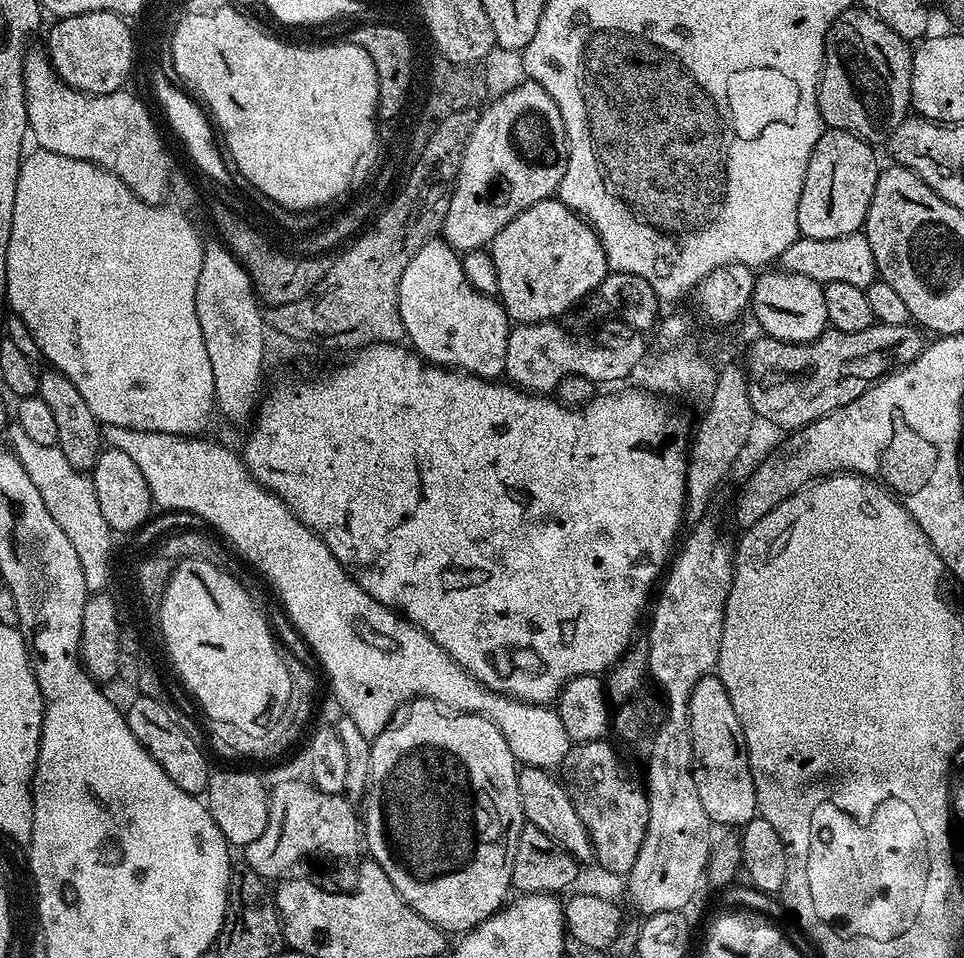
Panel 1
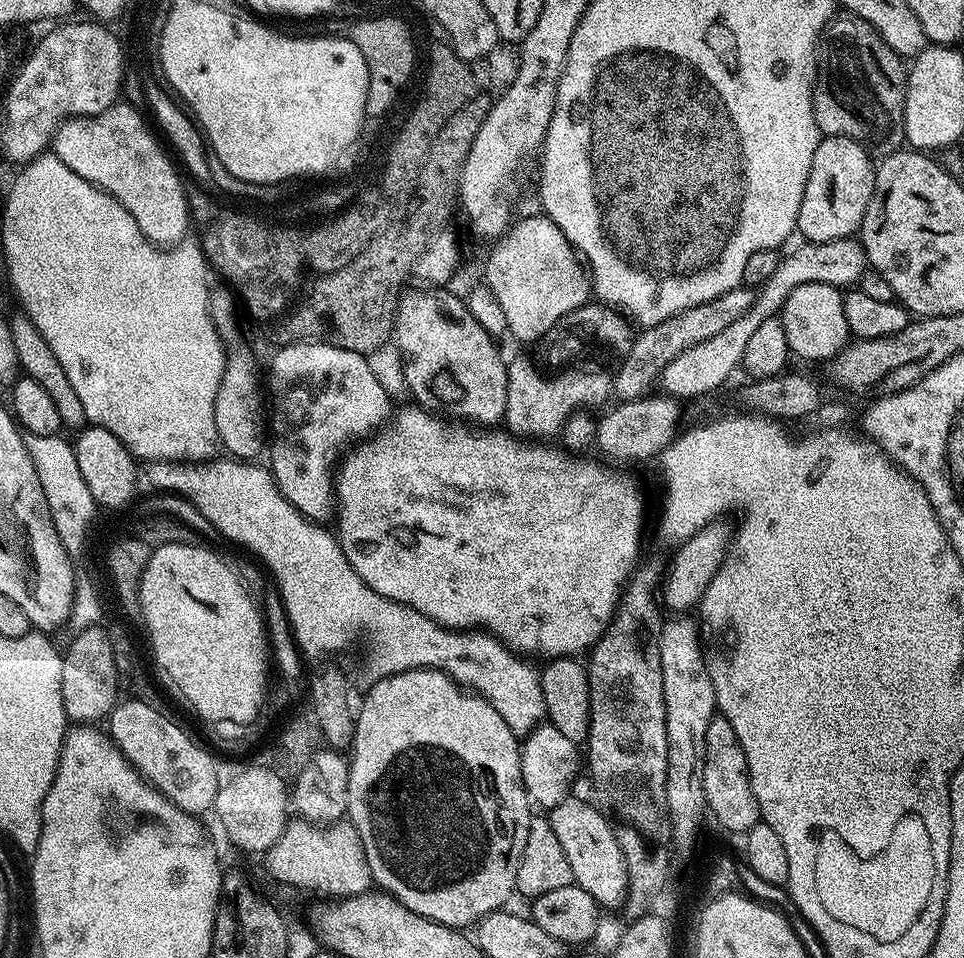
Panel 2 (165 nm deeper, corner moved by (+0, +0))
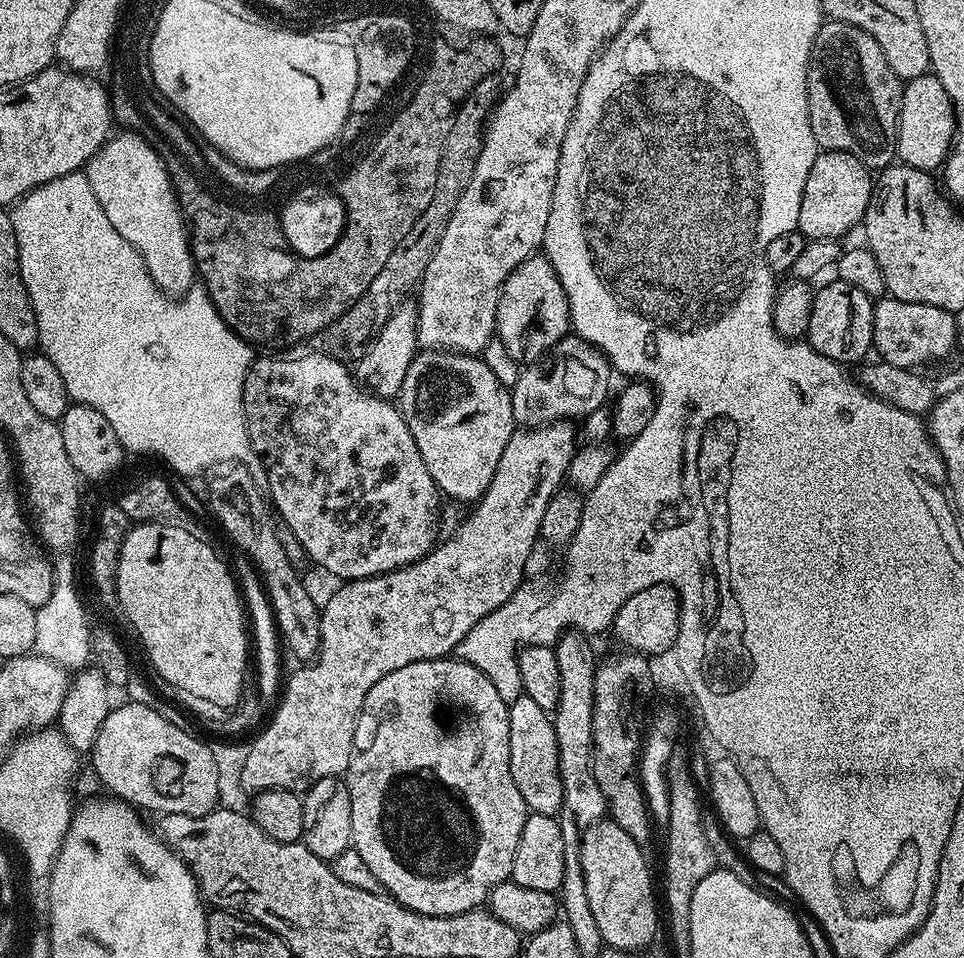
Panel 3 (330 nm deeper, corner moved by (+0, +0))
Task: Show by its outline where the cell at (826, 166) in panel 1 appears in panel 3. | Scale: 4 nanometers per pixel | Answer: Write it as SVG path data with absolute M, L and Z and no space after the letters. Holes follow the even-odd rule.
M821 151L810 174L806 174L806 190L802 190L802 206L798 214L798 231L811 240L839 241L852 227L864 219L874 191L874 176L864 163L849 152Z

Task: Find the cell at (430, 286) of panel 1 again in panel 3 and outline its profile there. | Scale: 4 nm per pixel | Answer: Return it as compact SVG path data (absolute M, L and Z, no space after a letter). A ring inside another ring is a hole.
M439 350L417 351L416 357L410 362L410 370L406 370L405 377L402 378L398 407L403 412L406 422L410 426L410 434L414 434L414 438L418 442L418 450L422 454L422 462L426 462L426 470L430 470L430 478L436 483L437 489L443 495L445 492L452 500L480 501L494 478L494 470L498 470L498 461L502 458L502 450L506 450L506 446L510 442L514 431L512 393L509 388L502 386L502 382L498 382L498 377L492 373L490 366L486 366L484 359L476 354L465 354L462 352L441 352Z

